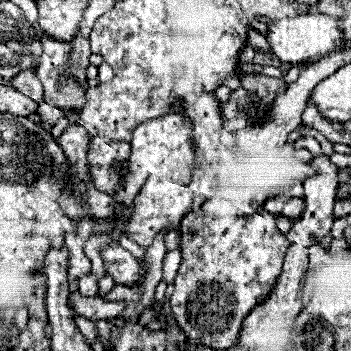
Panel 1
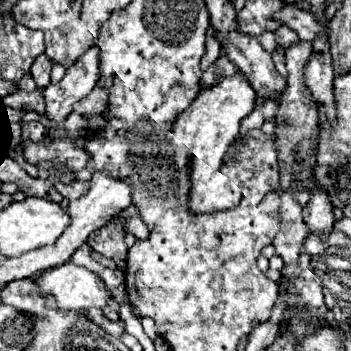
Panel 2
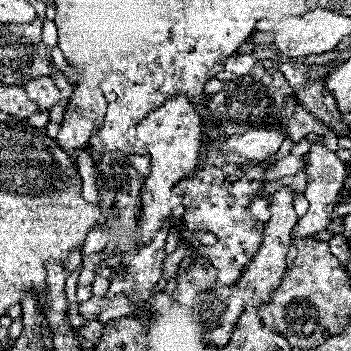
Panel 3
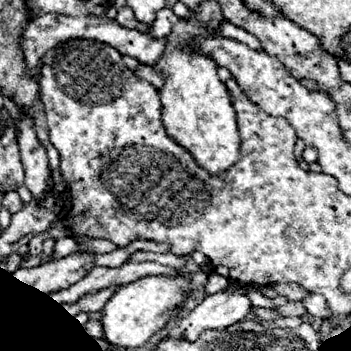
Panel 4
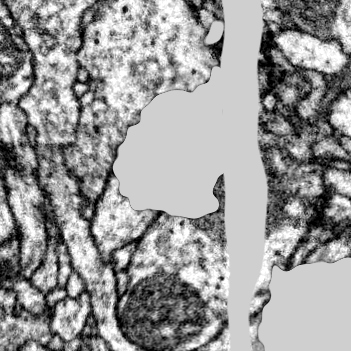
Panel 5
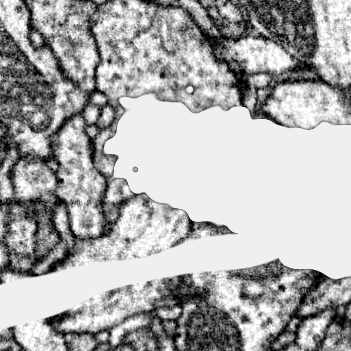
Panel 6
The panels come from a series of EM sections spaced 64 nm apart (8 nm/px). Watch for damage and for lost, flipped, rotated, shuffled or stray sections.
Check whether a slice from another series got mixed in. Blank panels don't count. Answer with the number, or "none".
none

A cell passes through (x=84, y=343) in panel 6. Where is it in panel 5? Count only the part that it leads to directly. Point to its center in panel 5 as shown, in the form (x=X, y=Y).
(x=46, y=278)

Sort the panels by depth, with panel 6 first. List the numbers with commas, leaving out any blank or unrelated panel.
6, 4, 5, 2, 1, 3

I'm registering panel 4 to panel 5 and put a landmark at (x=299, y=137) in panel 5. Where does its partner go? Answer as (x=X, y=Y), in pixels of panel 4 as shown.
(x=157, y=251)

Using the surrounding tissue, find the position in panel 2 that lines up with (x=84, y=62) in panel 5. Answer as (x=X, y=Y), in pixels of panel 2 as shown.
(x=270, y=285)

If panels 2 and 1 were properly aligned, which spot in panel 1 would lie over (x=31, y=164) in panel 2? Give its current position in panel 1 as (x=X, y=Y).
(x=343, y=158)

